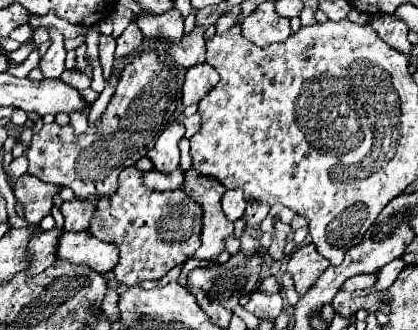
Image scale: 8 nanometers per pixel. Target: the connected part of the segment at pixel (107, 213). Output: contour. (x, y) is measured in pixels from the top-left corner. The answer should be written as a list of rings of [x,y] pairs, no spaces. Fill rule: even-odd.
[[[127,167],[119,175],[119,189],[113,195],[103,197],[97,205],[89,223],[89,233],[101,241],[109,241],[119,247],[119,267],[113,271],[117,281],[121,281],[123,285],[139,285],[139,281],[145,279],[161,279],[175,265],[181,265],[189,253],[195,253],[201,245],[201,227],[203,211],[183,189],[153,191],[143,185],[143,173],[137,167]]]

